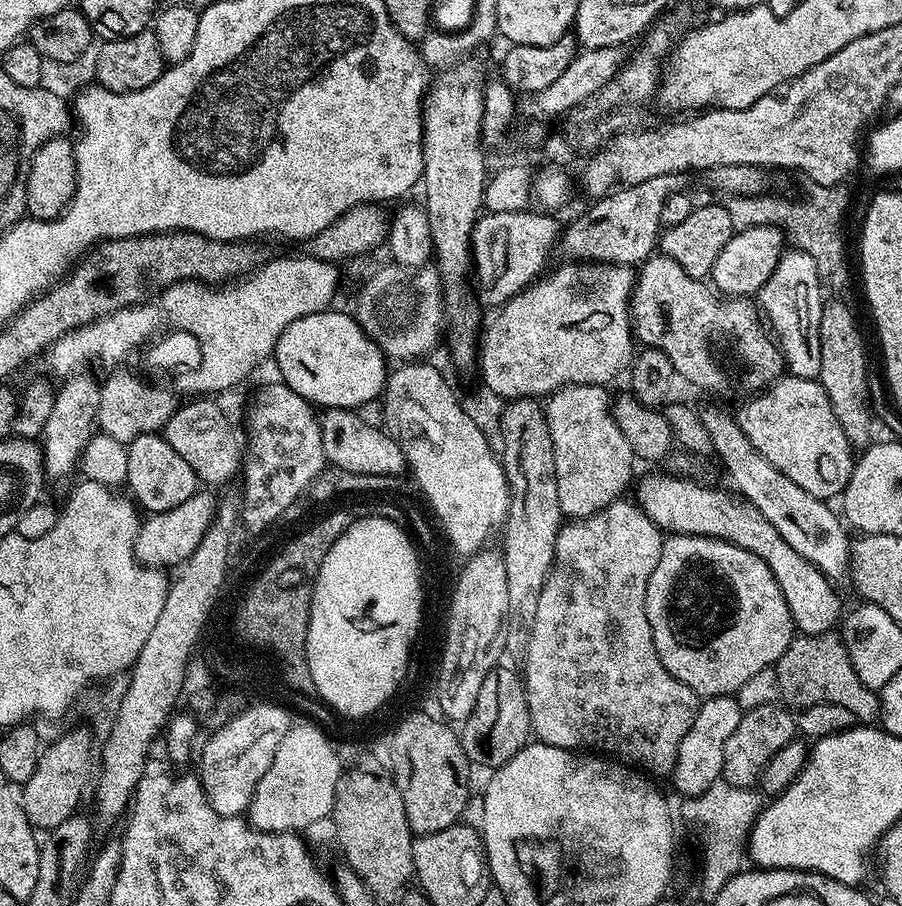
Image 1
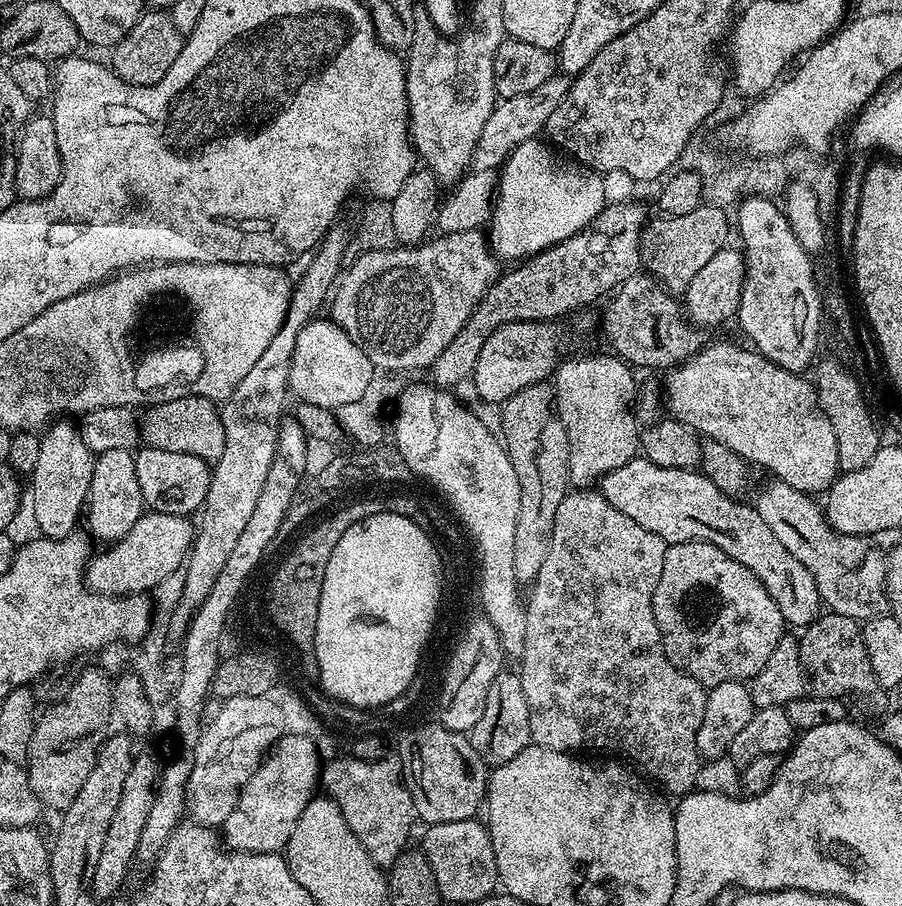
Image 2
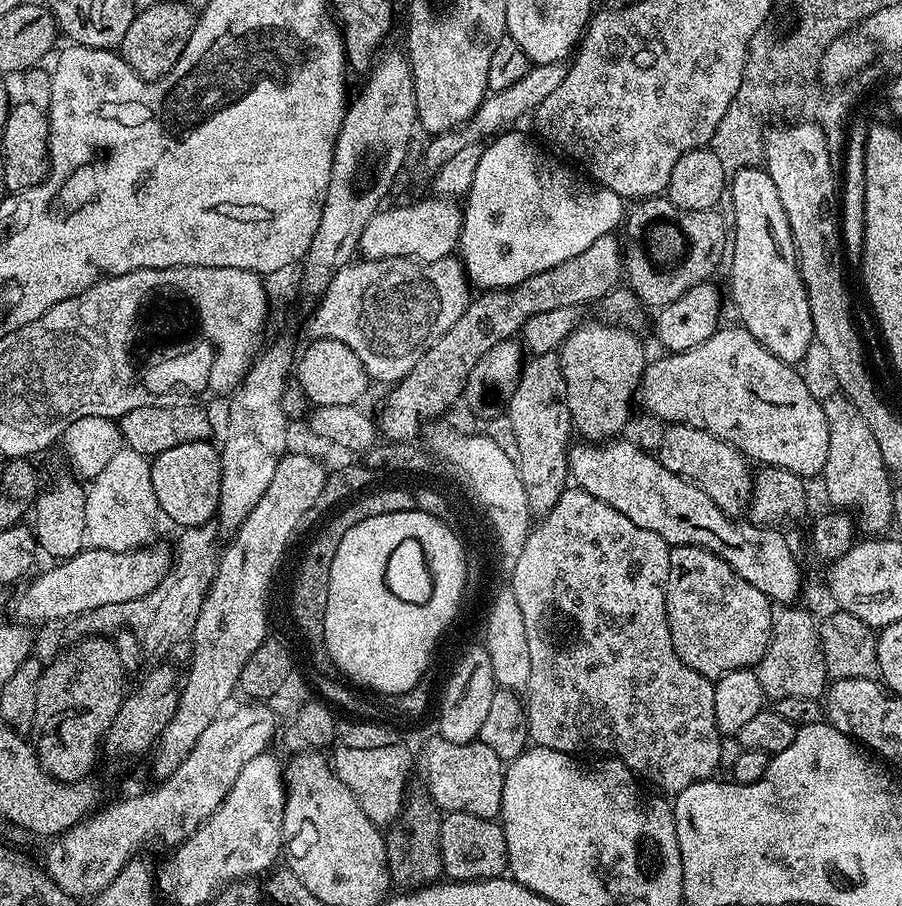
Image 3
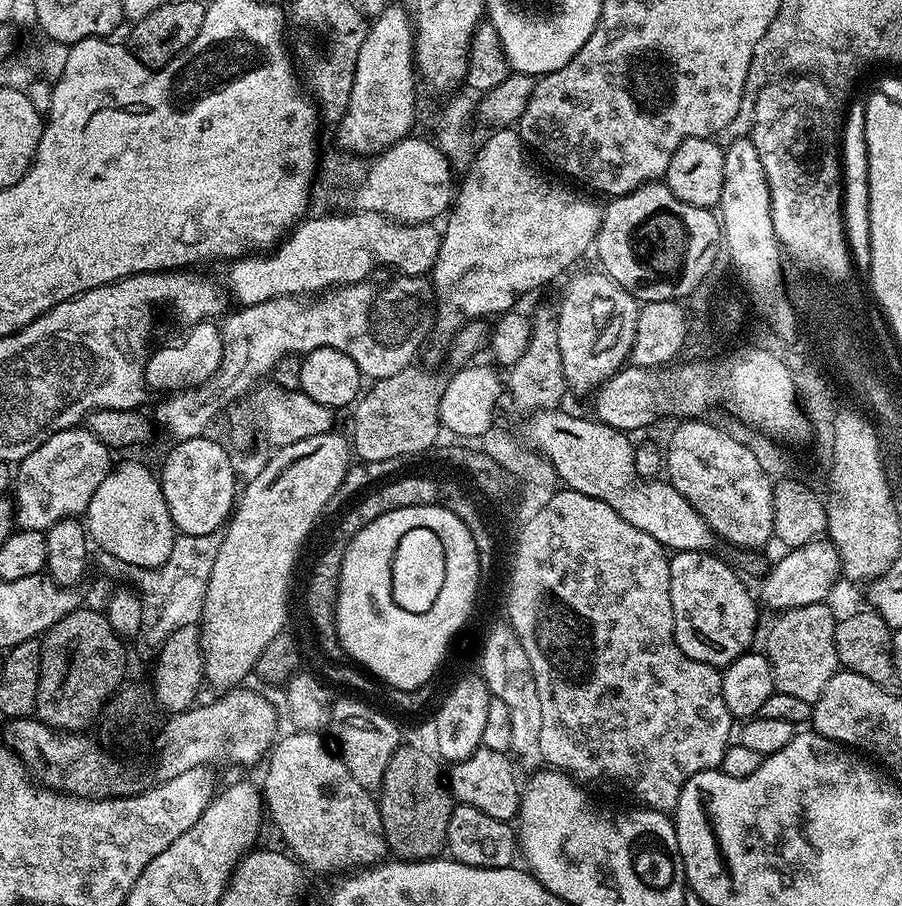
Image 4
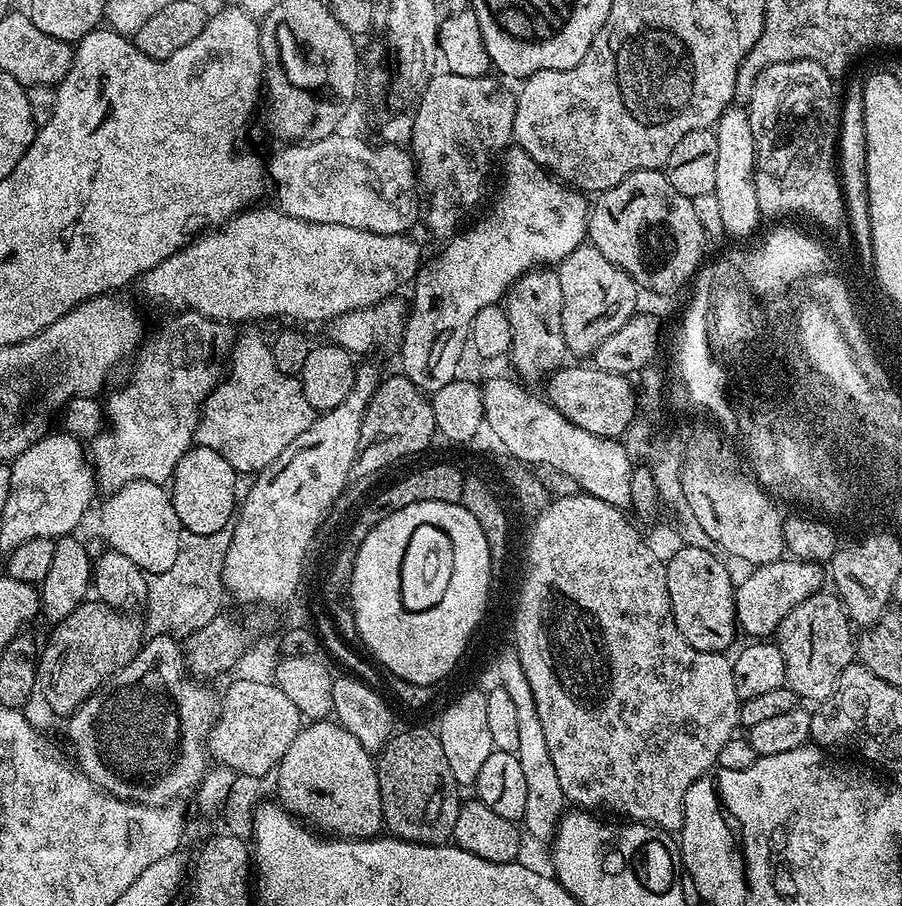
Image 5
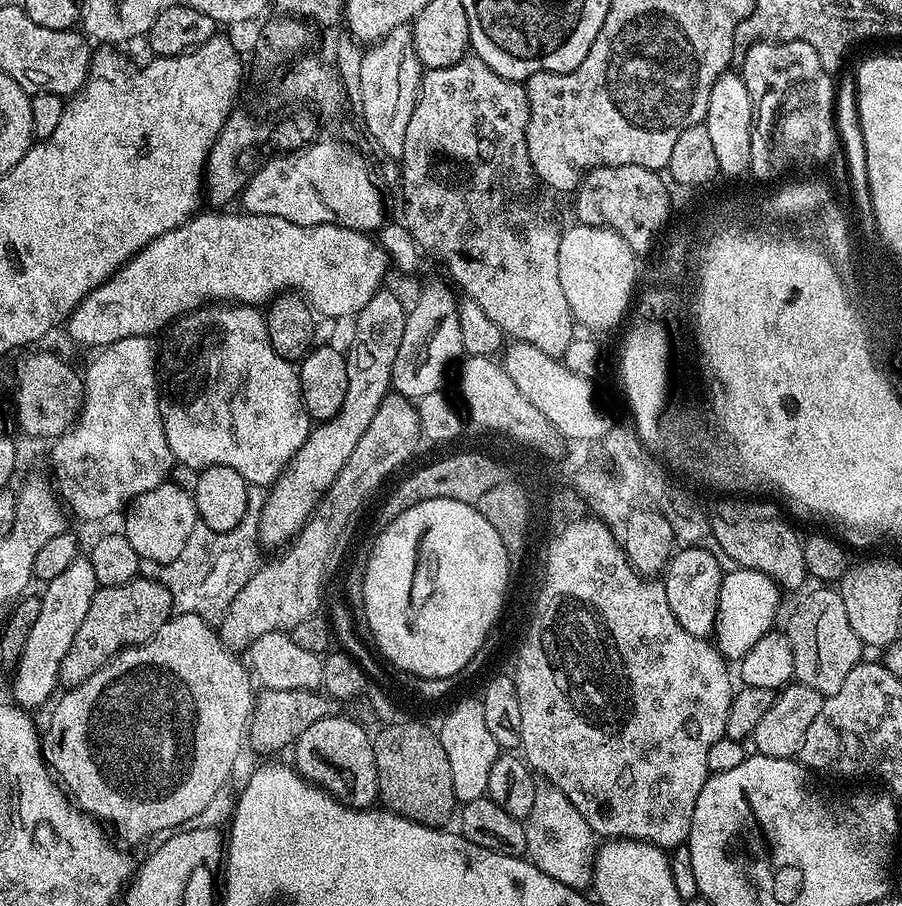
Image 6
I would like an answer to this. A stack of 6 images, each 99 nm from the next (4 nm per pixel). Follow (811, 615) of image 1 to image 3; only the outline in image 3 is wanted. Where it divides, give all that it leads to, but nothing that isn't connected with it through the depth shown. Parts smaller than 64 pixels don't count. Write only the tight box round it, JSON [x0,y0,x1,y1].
[568,439,800,606]

